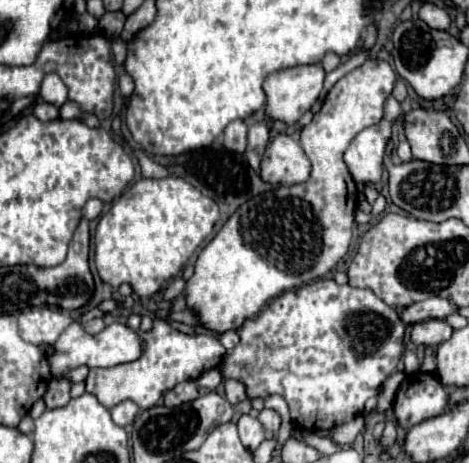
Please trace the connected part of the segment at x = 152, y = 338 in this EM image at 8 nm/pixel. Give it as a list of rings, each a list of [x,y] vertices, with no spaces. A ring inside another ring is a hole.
[[[155,319],[153,329],[141,333],[141,343],[143,343],[143,357],[139,357],[137,361],[119,363],[115,367],[105,367],[105,369],[103,367],[91,369],[87,375],[87,393],[95,395],[99,403],[103,403],[109,409],[125,399],[135,401],[141,409],[151,409],[177,383],[189,379],[195,381],[205,371],[219,367],[227,353],[227,349],[213,333],[187,335],[183,331],[173,329],[163,319]]]

